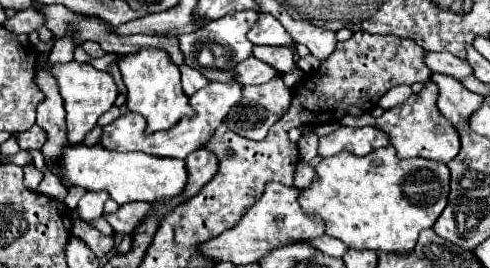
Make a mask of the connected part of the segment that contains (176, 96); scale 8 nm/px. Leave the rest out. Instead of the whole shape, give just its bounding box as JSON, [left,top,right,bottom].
[119,48,193,134]

